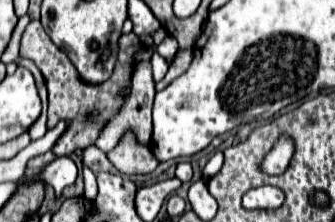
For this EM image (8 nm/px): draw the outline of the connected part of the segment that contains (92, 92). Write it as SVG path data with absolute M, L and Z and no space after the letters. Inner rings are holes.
M29 31L23 33L21 57L35 61L35 65L39 67L39 71L43 73L43 77L47 81L47 89L49 89L47 129L55 127L55 123L59 123L59 119L67 119L67 131L59 137L59 143L55 143L55 149L51 149L55 155L71 155L71 153L75 153L75 149L85 149L95 143L95 139L99 137L99 131L103 129L103 123L107 123L107 119L111 119L111 115L115 115L115 111L119 111L119 107L125 105L125 101L131 93L131 77L133 77L133 69L135 69L135 55L139 49L143 49L143 43L139 41L139 37L133 31L123 35L121 51L119 51L123 65L117 65L111 79L107 79L105 83L89 85L79 79L77 69L73 67L69 57L59 47L55 47L55 43L29 43ZM91 109L99 111L99 119L95 125L83 123L83 113L87 113Z

